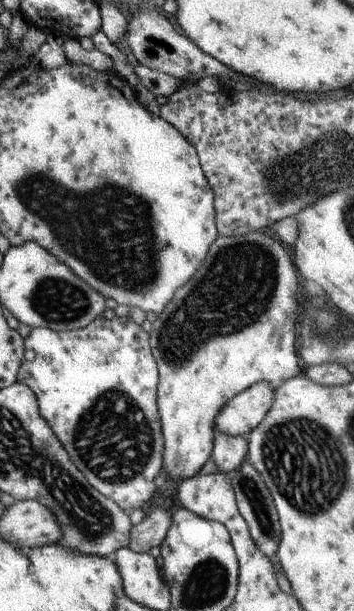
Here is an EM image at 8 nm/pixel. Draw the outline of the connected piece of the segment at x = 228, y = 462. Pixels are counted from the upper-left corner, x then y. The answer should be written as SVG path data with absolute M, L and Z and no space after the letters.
M216 431L212 442L211 458L217 467L216 472L229 473L245 460L247 442L242 436Z

